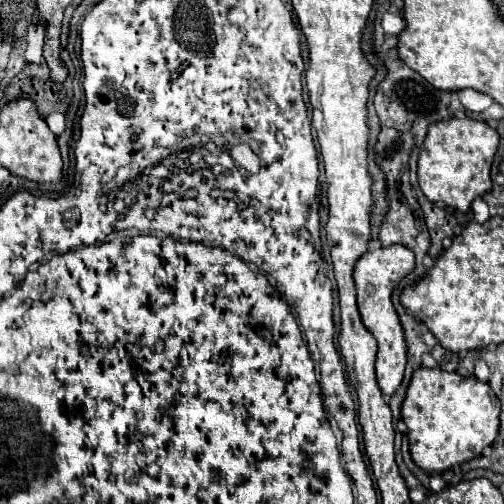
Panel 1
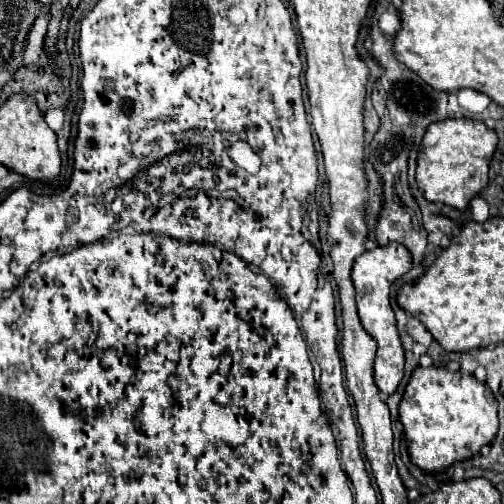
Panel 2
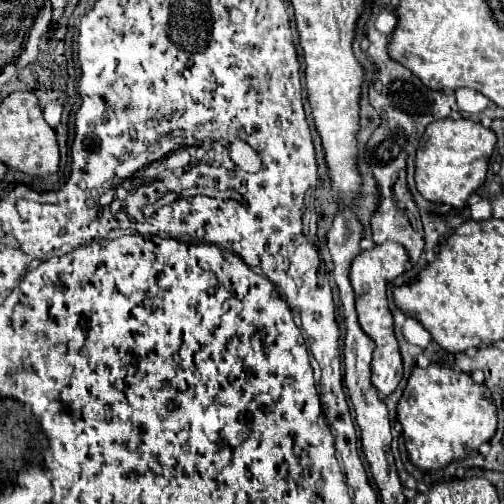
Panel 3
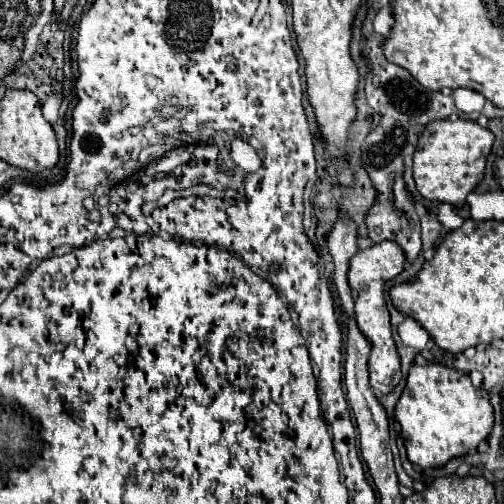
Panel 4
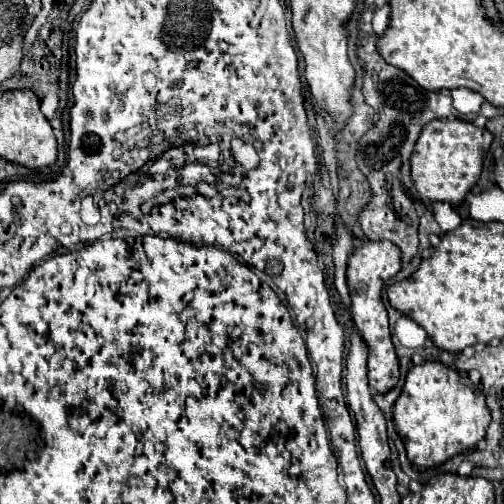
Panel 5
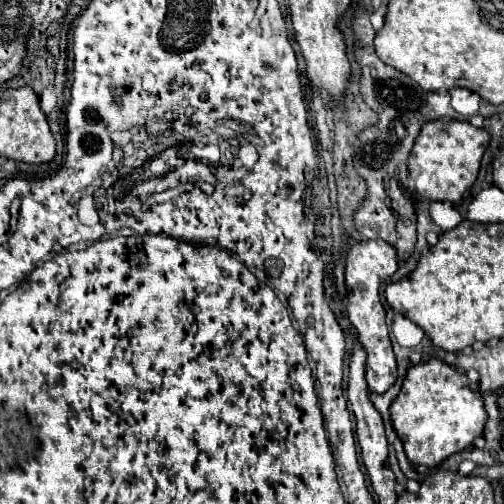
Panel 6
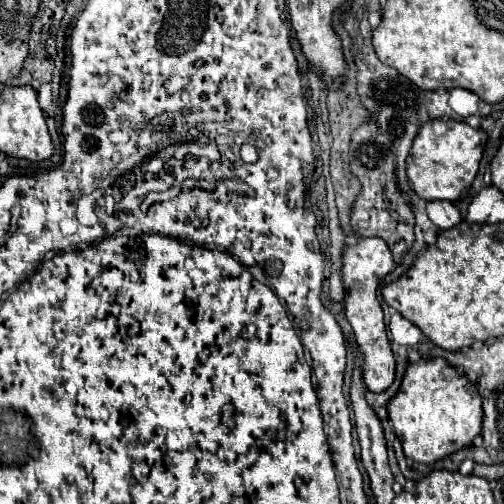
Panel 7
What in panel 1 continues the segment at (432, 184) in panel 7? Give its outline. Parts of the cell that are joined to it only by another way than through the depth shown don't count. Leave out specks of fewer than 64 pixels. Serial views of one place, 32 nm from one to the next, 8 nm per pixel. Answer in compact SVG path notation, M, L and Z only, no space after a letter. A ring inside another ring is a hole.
M450 118L428 128L418 160L418 182L428 200L448 208L468 212L476 196L484 196L492 188L490 168L500 144L500 136L482 120Z

